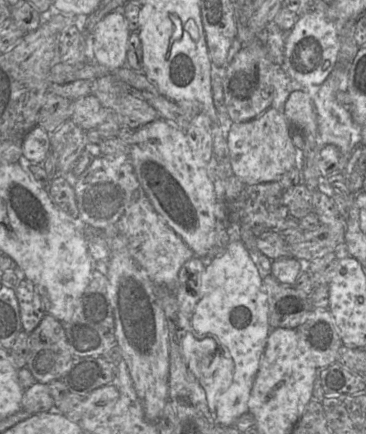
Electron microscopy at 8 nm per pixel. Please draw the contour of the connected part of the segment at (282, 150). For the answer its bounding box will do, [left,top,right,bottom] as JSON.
[227,107,295,184]

